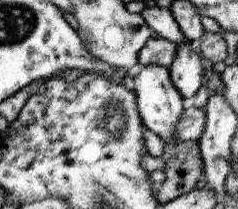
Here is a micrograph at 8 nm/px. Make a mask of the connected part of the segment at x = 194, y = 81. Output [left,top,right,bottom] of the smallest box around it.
[169,39,206,98]

